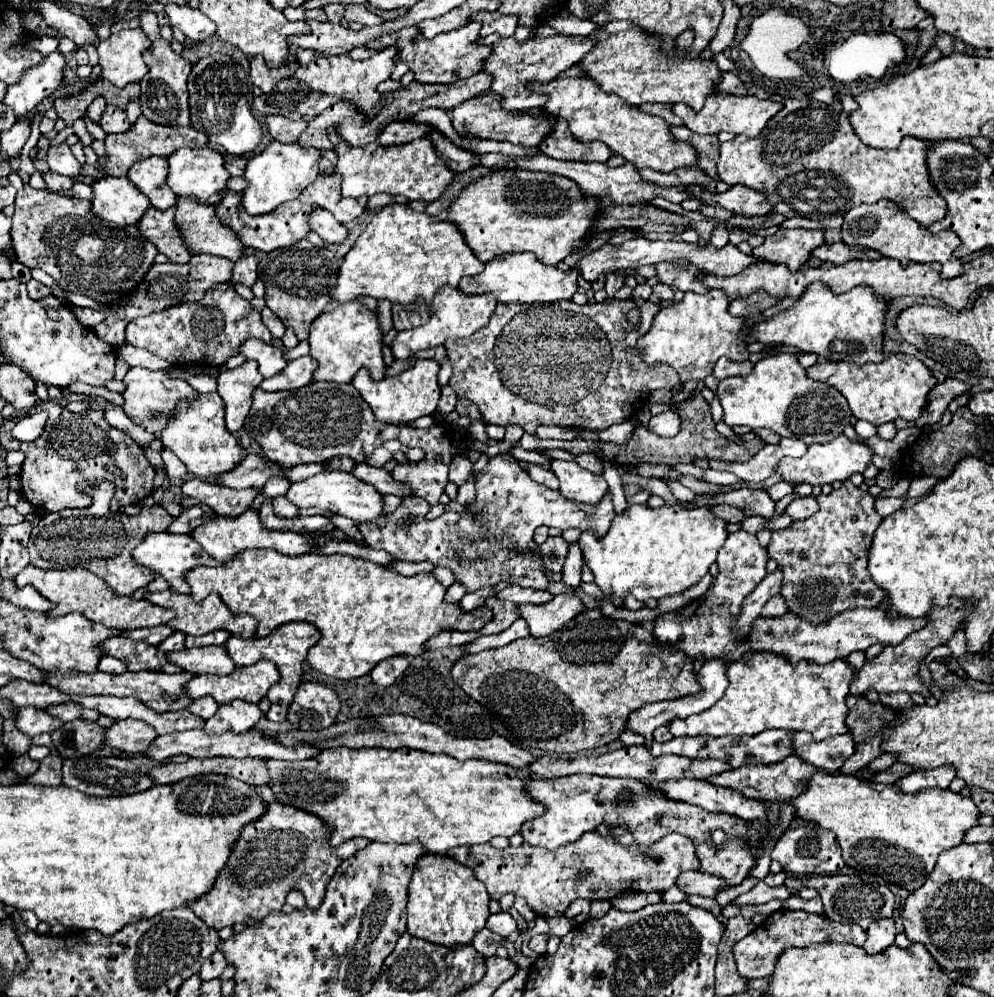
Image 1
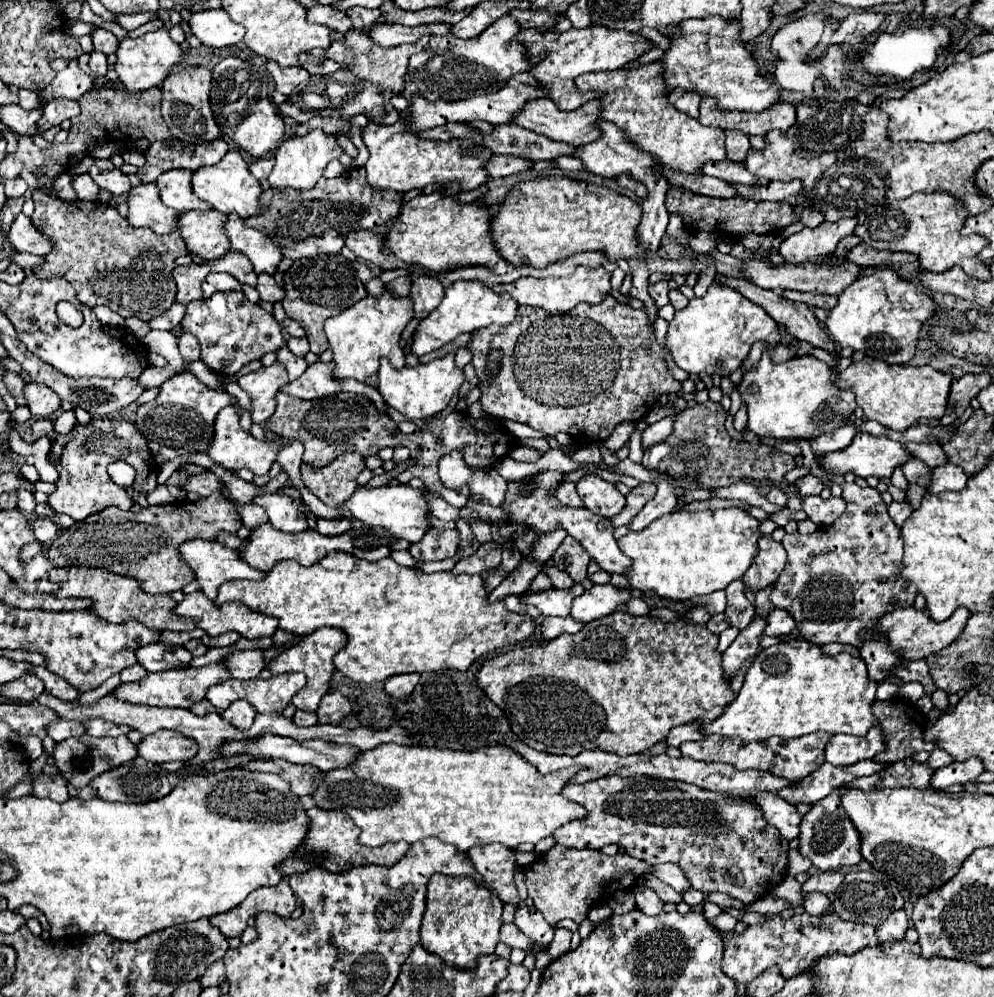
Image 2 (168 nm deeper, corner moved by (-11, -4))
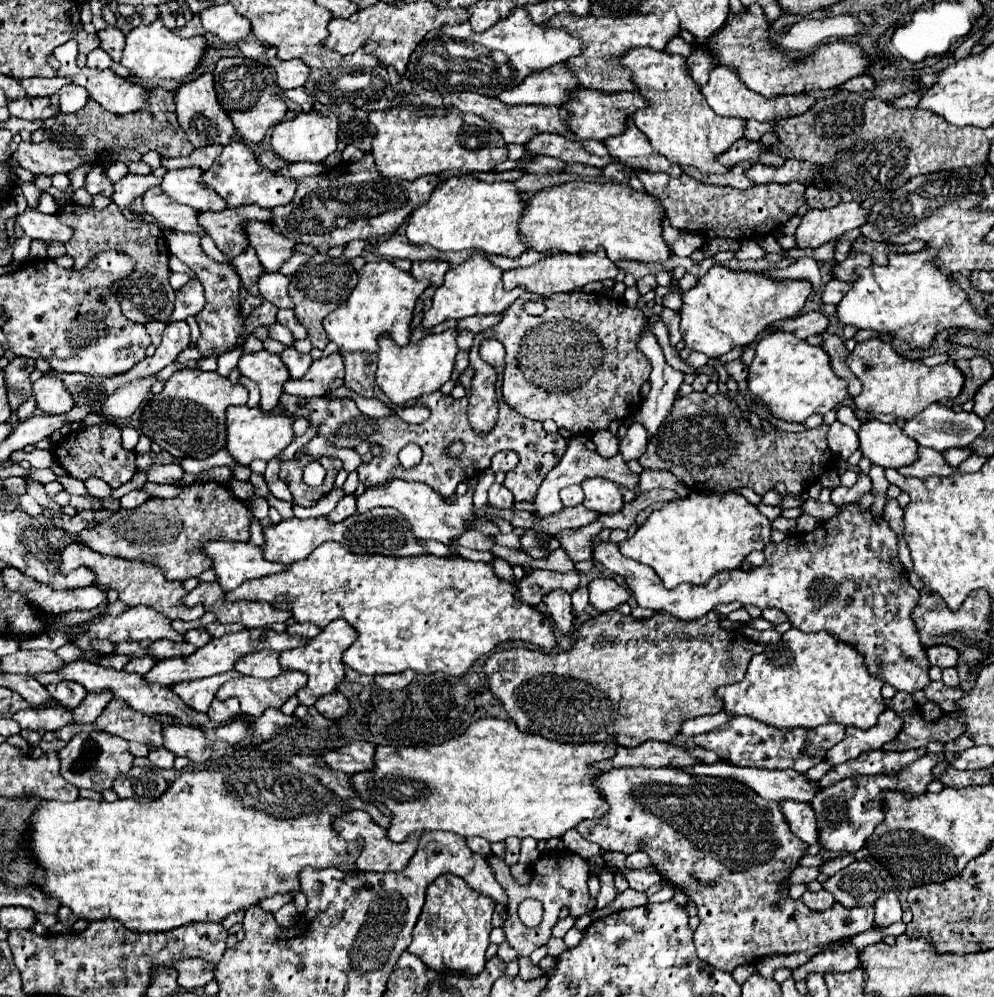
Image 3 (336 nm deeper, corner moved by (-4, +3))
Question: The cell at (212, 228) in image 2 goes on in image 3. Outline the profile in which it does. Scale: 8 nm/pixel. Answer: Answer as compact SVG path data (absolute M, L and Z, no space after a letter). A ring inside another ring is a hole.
M239 206L239 208L227 208L221 212L201 212L199 214L201 226L205 228L205 234L209 234L217 248L227 256L235 258L249 246L245 224L249 220L263 220L271 222L273 212L263 210L259 206Z

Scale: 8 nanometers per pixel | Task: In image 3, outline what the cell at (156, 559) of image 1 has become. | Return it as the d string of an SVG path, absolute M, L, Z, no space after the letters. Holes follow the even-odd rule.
M209 542L205 552L213 558L217 582L225 592L241 586L247 580L285 572L285 564L269 562L263 558L263 548L243 542Z

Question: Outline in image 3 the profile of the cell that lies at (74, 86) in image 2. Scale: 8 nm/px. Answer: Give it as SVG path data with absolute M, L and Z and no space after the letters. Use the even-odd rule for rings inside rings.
M69 40L65 44L61 44L55 52L55 58L61 62L61 68L57 70L57 76L65 76L69 78L73 84L79 84L83 88L89 90L91 98L95 102L99 102L105 110L113 112L113 114L129 114L129 112L139 112L143 108L147 108L147 98L149 98L149 90L135 84L135 82L129 82L121 76L117 76L111 68L105 68L105 70L93 70L93 68L79 68L75 64L75 58L77 58L77 42L75 40Z

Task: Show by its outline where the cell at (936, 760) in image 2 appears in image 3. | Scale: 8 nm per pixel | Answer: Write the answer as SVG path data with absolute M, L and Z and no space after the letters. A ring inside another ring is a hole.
M963 734L961 738L957 738L957 740L953 740L953 742L947 742L947 744L945 744L945 752L963 752L963 750L967 750L967 748L971 748L971 746L975 746L973 738L967 736L967 734Z

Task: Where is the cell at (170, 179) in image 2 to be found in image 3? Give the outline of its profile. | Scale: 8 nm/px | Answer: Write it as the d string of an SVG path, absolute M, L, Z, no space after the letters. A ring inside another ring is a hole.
M183 168L183 170L169 170L163 176L161 188L171 200L177 200L179 204L187 204L191 208L197 208L199 212L205 210L225 210L227 204L213 188L209 188L205 182L201 184L201 170L199 168Z

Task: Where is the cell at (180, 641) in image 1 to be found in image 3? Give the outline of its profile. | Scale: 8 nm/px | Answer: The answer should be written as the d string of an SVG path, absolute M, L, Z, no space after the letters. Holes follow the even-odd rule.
M191 630L191 632L187 632L185 634L185 638L187 638L187 642L191 642L191 644L195 644L197 648L201 648L203 644L207 644L209 640L211 640L211 634L207 632L207 630Z

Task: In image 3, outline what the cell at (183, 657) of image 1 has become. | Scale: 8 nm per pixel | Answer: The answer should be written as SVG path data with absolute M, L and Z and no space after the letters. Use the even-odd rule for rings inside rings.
M261 650L253 652L249 656L243 656L237 664L235 670L243 676L253 676L259 680L269 680L279 674L283 674L283 668L279 664L279 654L271 650Z

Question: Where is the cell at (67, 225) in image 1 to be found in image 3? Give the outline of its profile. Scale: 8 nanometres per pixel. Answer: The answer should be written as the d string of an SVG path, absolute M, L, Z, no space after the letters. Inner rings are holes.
M67 204L59 210L59 220L73 226L75 234L69 242L65 242L67 256L75 258L75 266L83 268L97 252L103 250L117 250L129 254L137 262L137 272L129 278L129 282L121 290L117 290L117 298L121 300L123 314L131 318L131 314L153 314L153 320L169 322L169 316L173 312L175 304L175 292L169 284L169 256L167 256L167 242L165 234L159 226L147 224L147 222L127 222L117 204L111 204L105 210L97 208L85 208L77 204Z

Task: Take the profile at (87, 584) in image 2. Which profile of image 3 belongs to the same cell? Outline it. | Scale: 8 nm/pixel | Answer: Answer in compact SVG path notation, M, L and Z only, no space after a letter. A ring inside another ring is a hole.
M71 542L63 550L63 562L65 562L63 564L65 572L69 572L67 568L75 568L75 566L91 568L97 574L97 586L105 588L105 590L117 590L119 598L129 606L145 604L149 608L163 612L171 620L175 620L175 618L193 620L193 618L201 616L203 606L187 608L183 604L183 598L187 594L187 590L183 588L183 582L181 580L173 580L173 582L165 580L165 574L155 564L147 564L147 562L141 562L141 560L125 560L125 558L117 558L117 556L105 556L105 554L99 554L99 552L87 548L85 544L79 544L79 542ZM157 578L159 578L159 586L157 586Z

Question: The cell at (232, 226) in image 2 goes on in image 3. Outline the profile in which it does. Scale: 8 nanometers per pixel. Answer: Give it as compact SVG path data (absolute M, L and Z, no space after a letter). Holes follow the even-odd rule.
M249 222L247 236L251 248L255 248L265 272L277 272L295 250L295 242L275 232L269 222Z

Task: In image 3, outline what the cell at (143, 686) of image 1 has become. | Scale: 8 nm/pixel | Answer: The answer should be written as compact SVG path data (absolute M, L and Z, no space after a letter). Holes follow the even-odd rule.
M253 628L253 630L243 630L243 632L237 632L237 634L225 634L221 638L213 638L209 644L205 644L203 648L199 648L193 656L159 660L151 668L151 672L145 674L145 680L147 682L157 682L157 684L169 688L169 686L173 686L177 682L199 680L199 678L207 678L207 676L213 676L213 674L229 672L229 670L233 670L235 662L241 656L245 656L245 654L251 654L251 652L257 652L257 650L277 650L277 652L283 652L283 650L293 650L293 648L305 646L307 642L309 642L309 638L289 636L287 632L285 634L277 634L277 632L269 630L269 628Z

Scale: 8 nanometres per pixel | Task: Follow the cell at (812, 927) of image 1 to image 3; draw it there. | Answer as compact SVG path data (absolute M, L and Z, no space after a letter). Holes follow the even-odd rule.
M615 768L597 778L605 800L609 800L609 816L601 820L583 820L575 830L589 842L599 844L603 850L623 852L643 850L657 872L667 878L669 884L681 888L697 906L701 920L695 930L697 956L725 972L733 972L743 962L755 962L769 954L793 954L813 946L823 946L841 938L849 938L873 928L873 906L845 908L841 904L829 910L817 912L793 900L781 896L779 888L784 879L799 866L799 860L807 854L809 844L797 840L789 830L789 824L781 812L781 804L775 800L763 800L753 788L713 776L695 776L675 768Z

